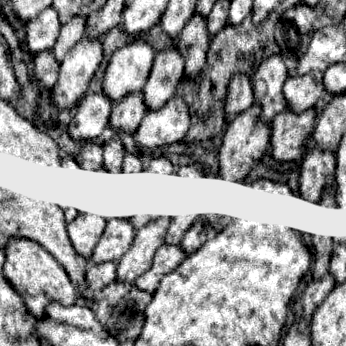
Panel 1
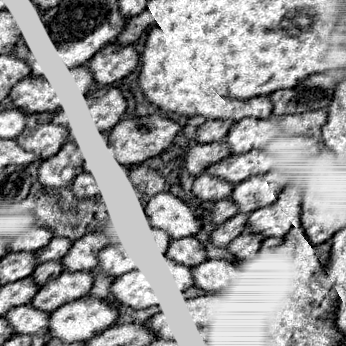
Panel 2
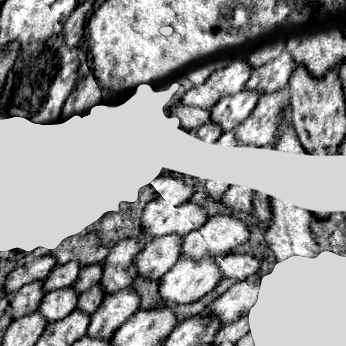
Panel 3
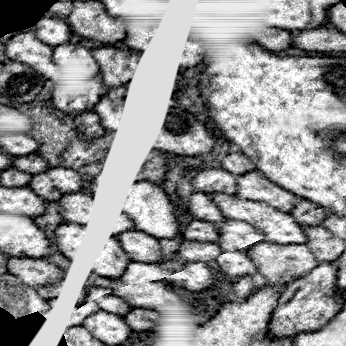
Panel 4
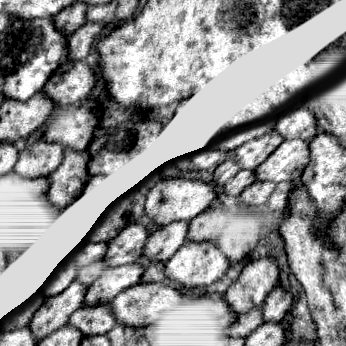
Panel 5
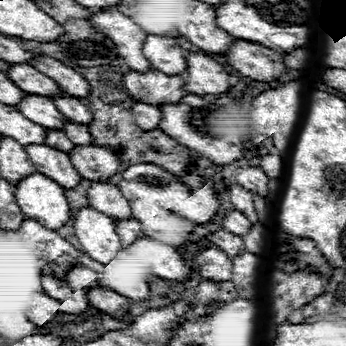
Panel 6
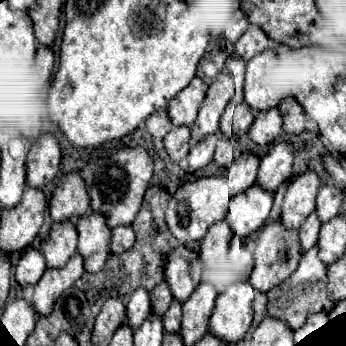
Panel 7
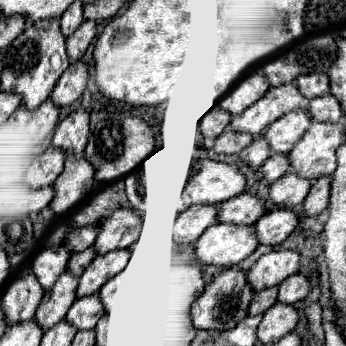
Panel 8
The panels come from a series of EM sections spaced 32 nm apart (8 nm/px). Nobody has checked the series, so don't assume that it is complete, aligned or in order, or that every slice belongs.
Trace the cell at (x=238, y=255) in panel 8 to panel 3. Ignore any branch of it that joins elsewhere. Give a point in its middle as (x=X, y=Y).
(x=187, y=283)

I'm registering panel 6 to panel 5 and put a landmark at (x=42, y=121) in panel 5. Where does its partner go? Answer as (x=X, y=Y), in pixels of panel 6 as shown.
(x=200, y=45)

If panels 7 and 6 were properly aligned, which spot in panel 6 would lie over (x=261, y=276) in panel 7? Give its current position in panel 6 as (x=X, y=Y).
(x=34, y=234)

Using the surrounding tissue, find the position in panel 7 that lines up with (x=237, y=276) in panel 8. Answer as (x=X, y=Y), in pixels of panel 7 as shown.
(x=277, y=224)

